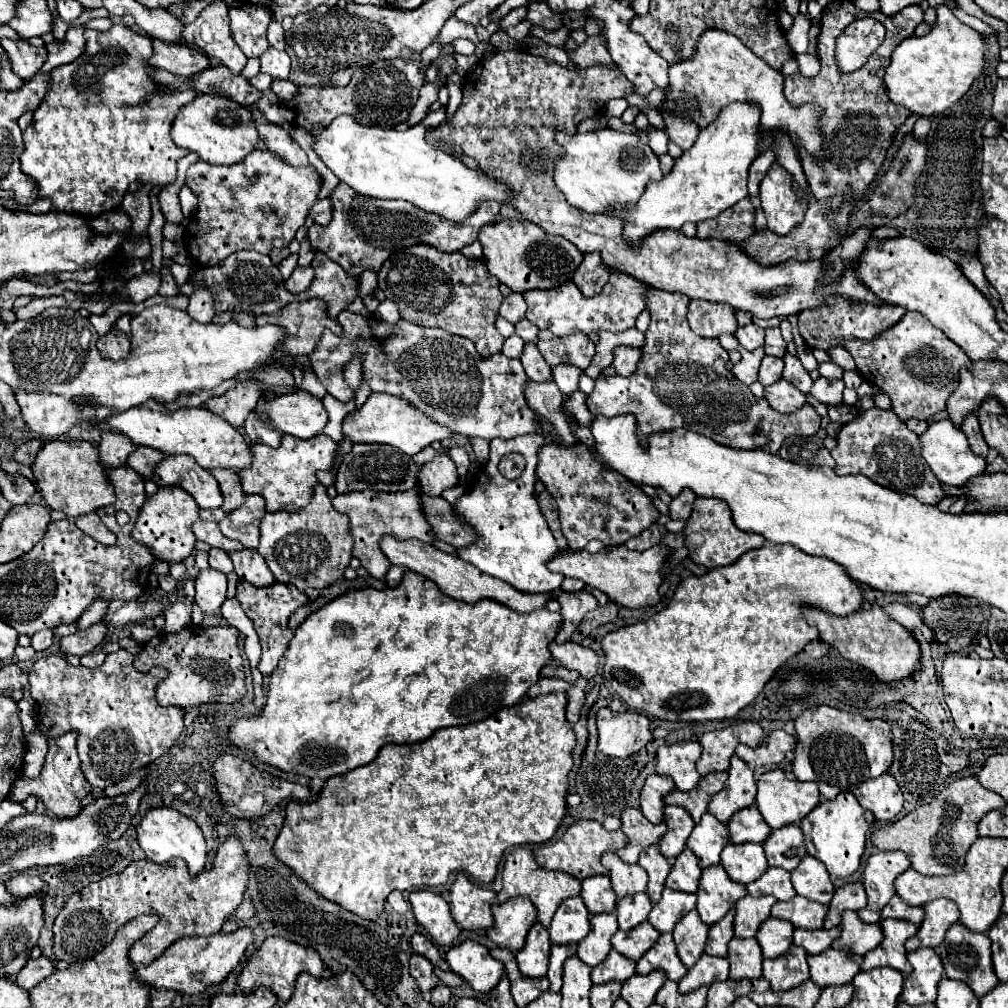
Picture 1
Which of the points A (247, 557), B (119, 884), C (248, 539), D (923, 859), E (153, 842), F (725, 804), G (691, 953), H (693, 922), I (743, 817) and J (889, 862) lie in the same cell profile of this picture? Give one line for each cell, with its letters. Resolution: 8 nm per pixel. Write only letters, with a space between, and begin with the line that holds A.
A
B
C
D
E
F
G H
I
J

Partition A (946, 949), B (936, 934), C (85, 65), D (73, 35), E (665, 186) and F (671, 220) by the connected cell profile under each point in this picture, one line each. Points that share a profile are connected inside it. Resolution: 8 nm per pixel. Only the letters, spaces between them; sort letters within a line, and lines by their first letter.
A
B
C
D
E F

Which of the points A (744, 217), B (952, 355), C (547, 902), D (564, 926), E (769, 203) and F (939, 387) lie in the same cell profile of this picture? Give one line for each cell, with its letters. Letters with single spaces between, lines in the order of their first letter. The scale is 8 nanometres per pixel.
A
B F
C
D
E

